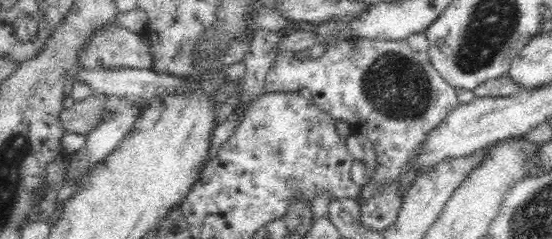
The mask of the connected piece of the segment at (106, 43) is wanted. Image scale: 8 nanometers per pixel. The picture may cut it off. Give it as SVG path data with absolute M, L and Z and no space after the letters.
M110 22L108 26L94 32L94 36L86 42L77 67L152 69L154 55L151 43L142 35L134 34Z

